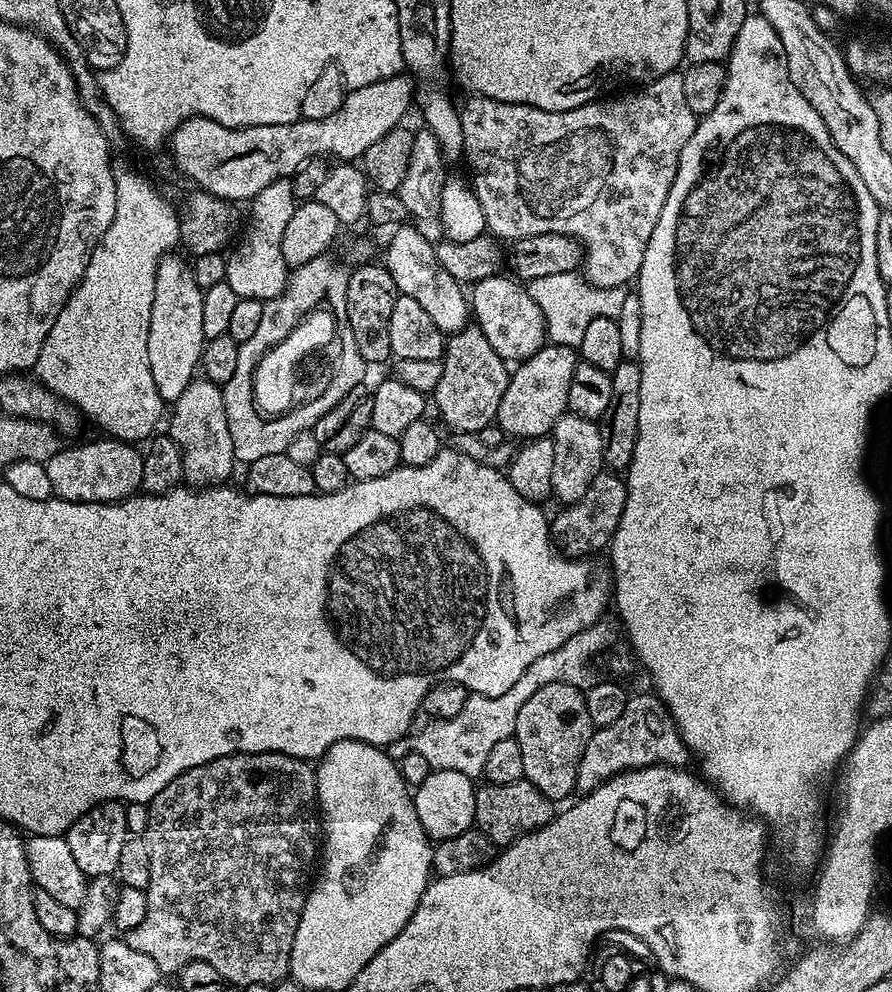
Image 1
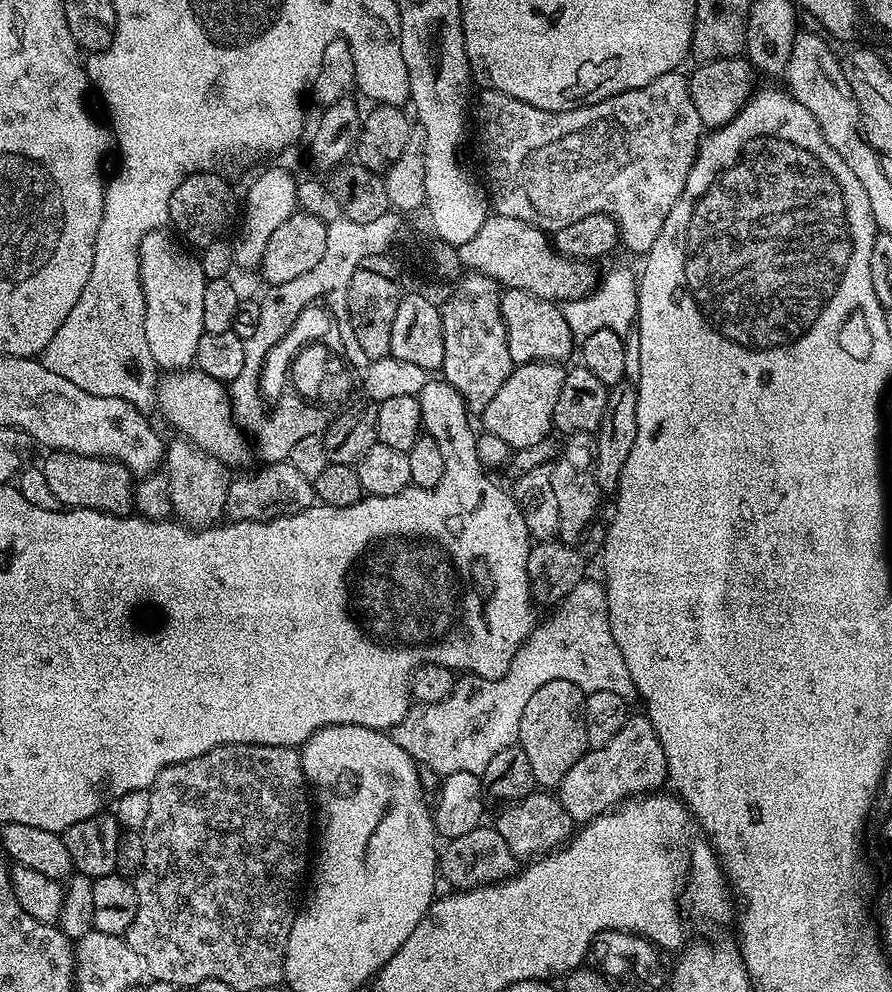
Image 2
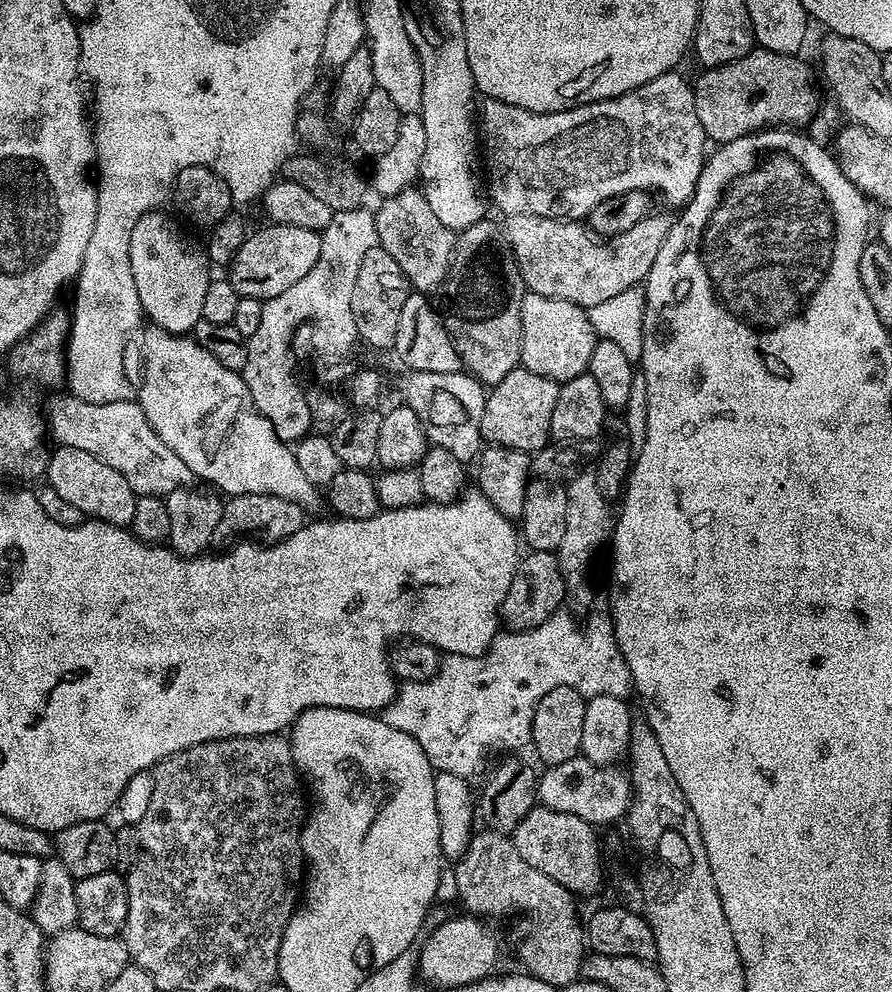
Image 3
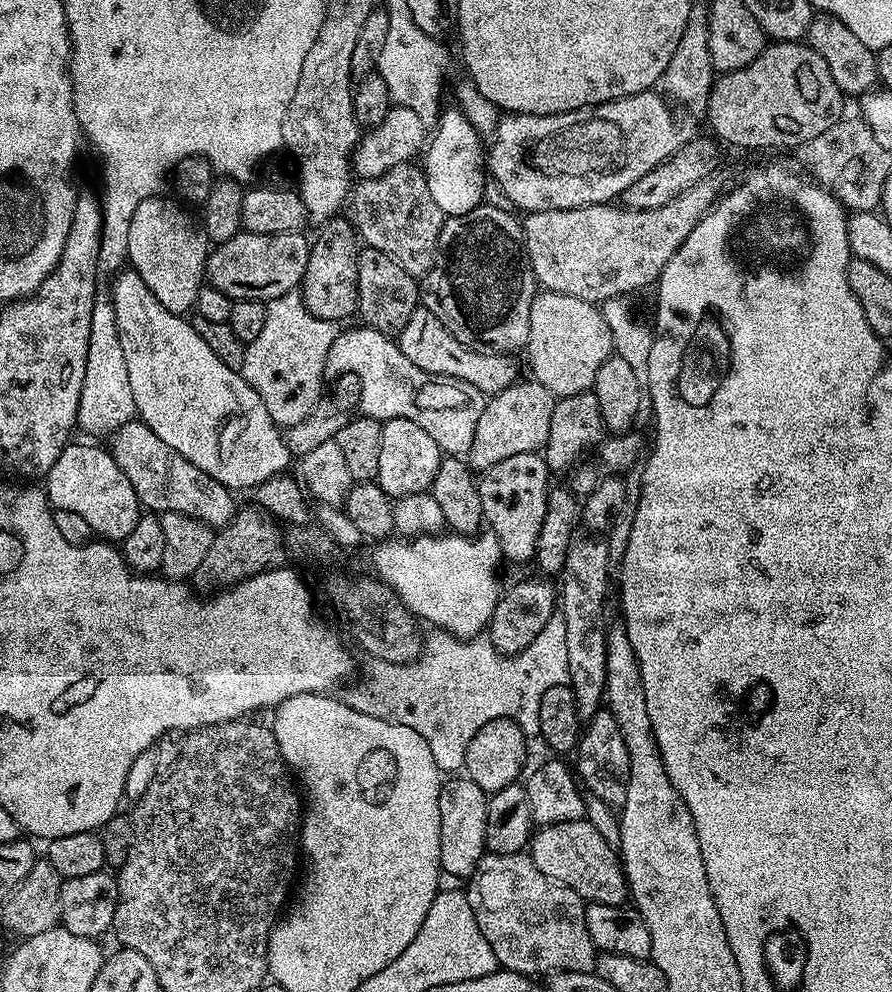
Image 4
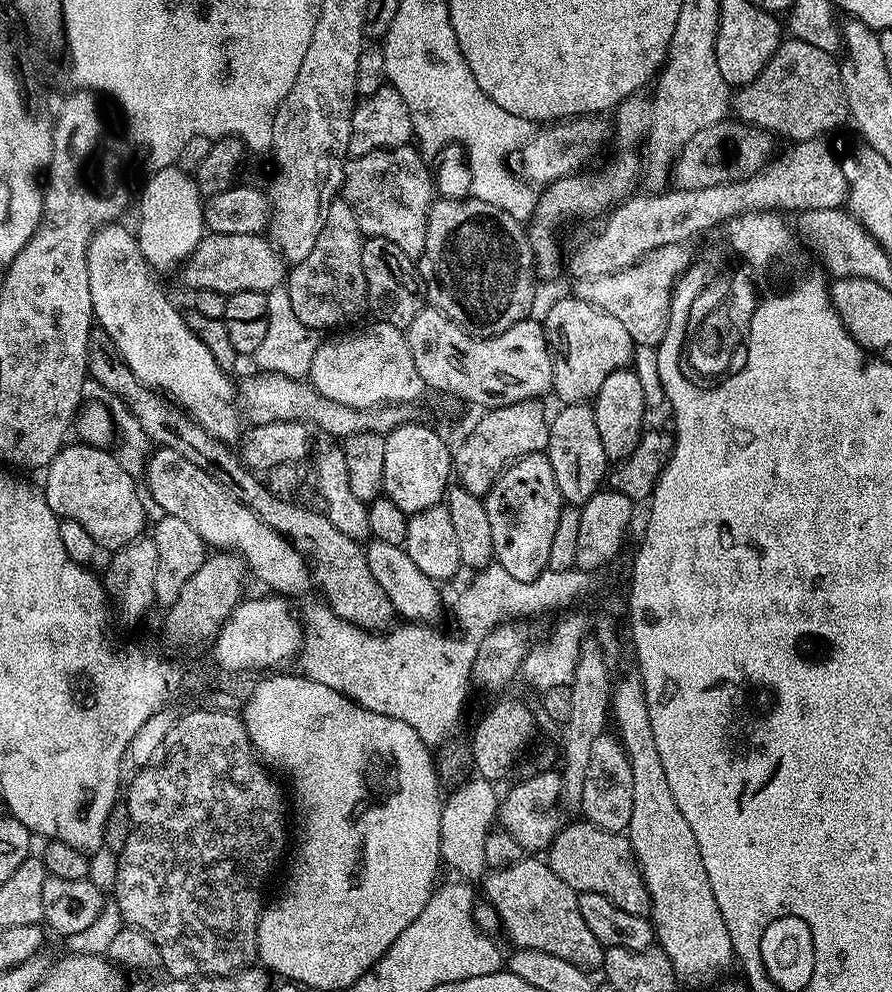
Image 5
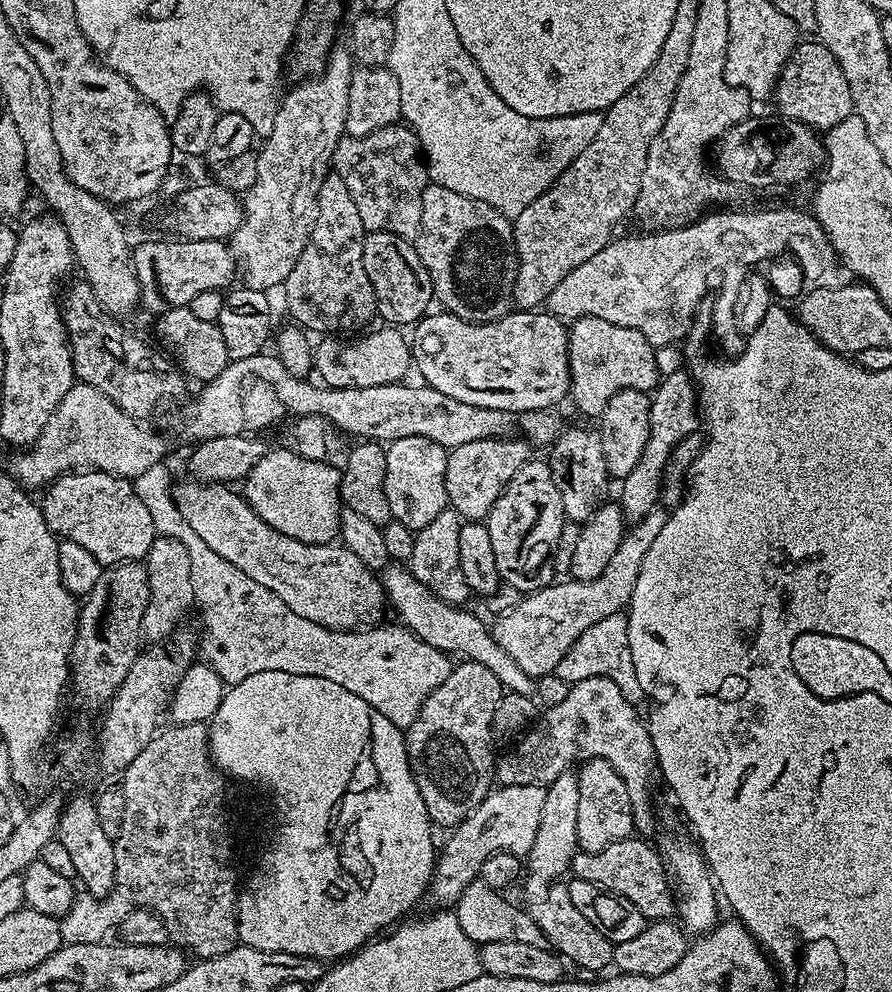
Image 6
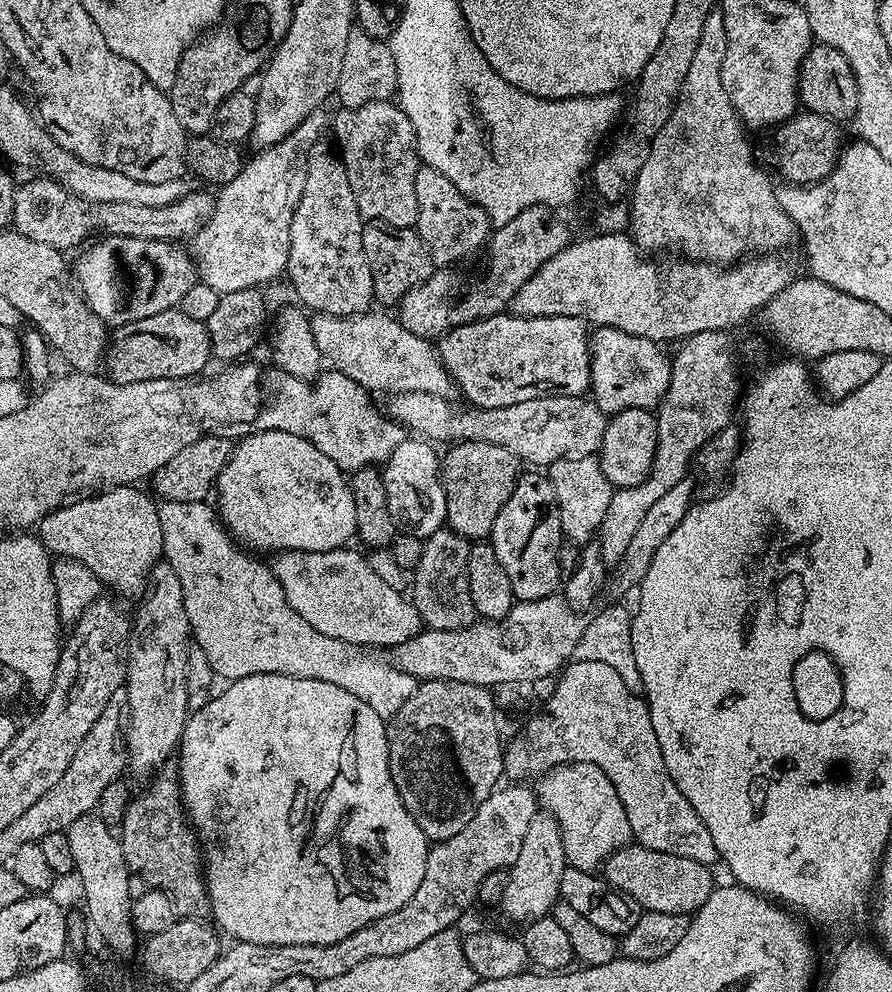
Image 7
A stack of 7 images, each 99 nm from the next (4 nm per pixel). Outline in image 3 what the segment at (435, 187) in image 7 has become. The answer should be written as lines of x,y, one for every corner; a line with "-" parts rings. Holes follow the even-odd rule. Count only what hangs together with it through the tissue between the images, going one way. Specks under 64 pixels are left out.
490,220
474,222
457,235
452,261
442,285
444,297
438,303
444,329
460,354
461,365
485,386
502,382
506,374
521,367
520,307
526,291
515,260
502,247
501,233

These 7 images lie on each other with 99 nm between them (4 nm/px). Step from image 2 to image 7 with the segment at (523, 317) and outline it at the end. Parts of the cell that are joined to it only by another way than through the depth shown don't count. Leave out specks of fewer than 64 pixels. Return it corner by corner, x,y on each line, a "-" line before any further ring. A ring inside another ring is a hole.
597,327
590,336
592,350
592,383
590,398
605,414
631,408
655,409
668,395
672,362
657,341
638,338
617,328

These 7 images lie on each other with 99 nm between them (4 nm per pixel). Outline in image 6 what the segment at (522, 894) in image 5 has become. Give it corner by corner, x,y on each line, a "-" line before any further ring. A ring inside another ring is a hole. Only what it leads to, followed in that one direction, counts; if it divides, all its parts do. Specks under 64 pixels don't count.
553,882
543,889
544,897
530,908
534,922
538,924
538,930
542,930
544,939
551,951
559,954
569,965
577,964
585,968
585,973
600,974
604,967
612,964
613,945
579,912
570,899
570,890
567,883

